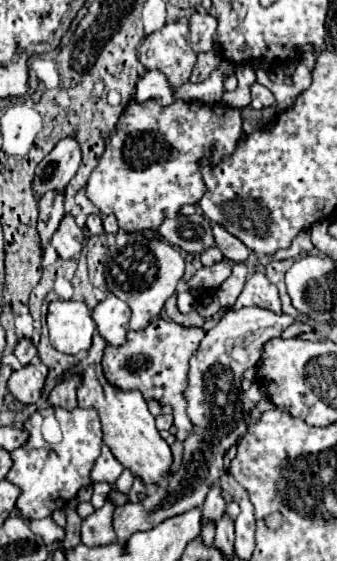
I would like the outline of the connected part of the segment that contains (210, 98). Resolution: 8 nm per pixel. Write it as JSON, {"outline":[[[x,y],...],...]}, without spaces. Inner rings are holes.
{"outline":[[[221,60],[219,68],[201,84],[193,84],[187,82],[183,86],[179,86],[175,90],[175,98],[177,100],[185,100],[185,102],[195,102],[195,104],[219,104],[223,98],[223,82],[229,74],[235,74],[237,66],[229,60]]]}

